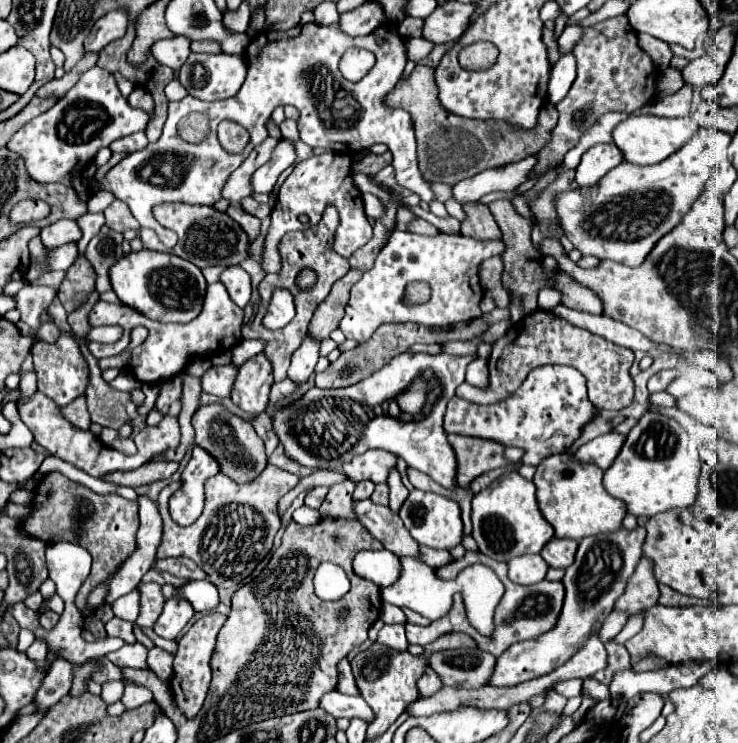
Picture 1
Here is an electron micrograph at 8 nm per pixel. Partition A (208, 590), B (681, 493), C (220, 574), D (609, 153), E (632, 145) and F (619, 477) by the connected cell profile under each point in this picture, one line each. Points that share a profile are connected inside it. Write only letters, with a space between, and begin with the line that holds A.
A
B F
C
D
E

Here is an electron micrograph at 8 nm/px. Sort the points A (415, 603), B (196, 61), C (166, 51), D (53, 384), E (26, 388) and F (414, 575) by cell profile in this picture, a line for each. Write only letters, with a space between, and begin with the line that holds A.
A F
B
C
D
E

